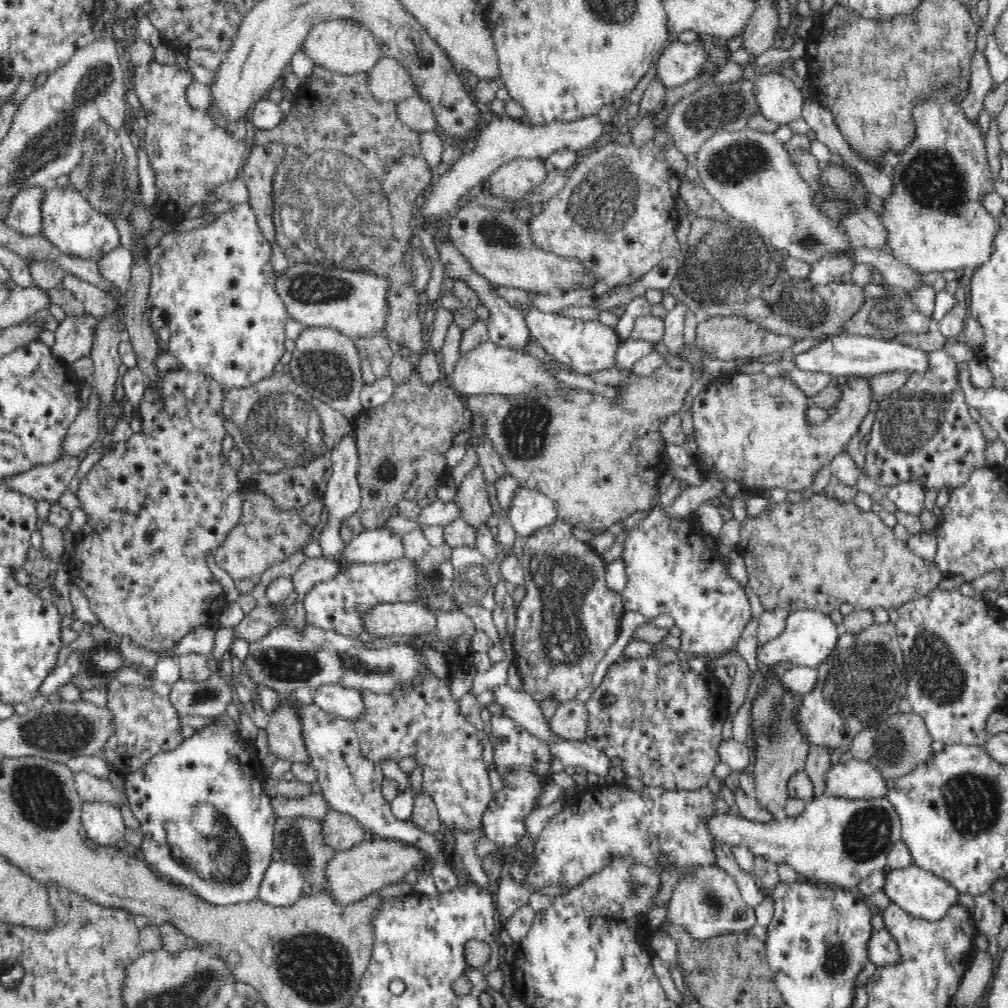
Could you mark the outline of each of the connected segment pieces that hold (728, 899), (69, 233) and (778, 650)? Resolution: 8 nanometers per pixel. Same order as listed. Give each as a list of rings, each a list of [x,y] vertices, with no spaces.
[[[698,867],[696,870],[696,880],[694,882],[680,882],[673,891],[672,899],[666,908],[666,919],[662,922],[683,926],[692,938],[706,941],[713,940],[727,933],[744,933],[748,929],[752,930],[757,924],[754,908],[750,907],[742,899],[737,883],[733,876],[718,867]]]
[[[52,185],[43,193],[40,235],[46,237],[58,251],[66,255],[98,261],[119,245],[121,236],[115,222],[95,211],[84,196],[74,188]]]
[[[800,609],[790,612],[784,630],[776,638],[760,644],[756,650],[757,661],[764,666],[789,662],[794,666],[816,669],[832,653],[839,638],[836,624],[830,617],[817,609]]]

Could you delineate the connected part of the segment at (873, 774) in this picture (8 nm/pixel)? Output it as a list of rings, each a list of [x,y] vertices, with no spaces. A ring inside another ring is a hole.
[[[847,757],[825,774],[825,794],[848,799],[886,797],[886,778],[869,762]]]

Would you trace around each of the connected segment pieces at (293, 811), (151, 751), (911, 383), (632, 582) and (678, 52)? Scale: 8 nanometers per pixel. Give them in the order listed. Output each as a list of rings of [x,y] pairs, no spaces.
[[[317,793],[302,800],[276,800],[272,805],[274,815],[287,819],[302,817],[319,822],[327,812],[324,796]]]
[[[124,686],[108,690],[107,707],[114,714],[115,731],[104,745],[101,756],[120,776],[140,770],[154,754],[175,749],[186,740],[182,736],[179,712],[169,700],[154,694],[150,688]]]
[[[948,350],[927,352],[930,370],[914,372],[908,382],[893,394],[888,394],[882,401],[875,403],[877,417],[864,448],[866,454],[866,470],[871,480],[880,487],[893,487],[901,482],[916,481],[924,487],[925,492],[933,490],[938,494],[943,488],[948,495],[952,489],[963,485],[974,470],[989,468],[986,448],[989,442],[985,438],[979,423],[970,416],[970,407],[965,402],[965,394],[958,383],[960,366]]]
[[[656,506],[656,508],[649,511],[648,515],[638,522],[632,531],[630,531],[624,540],[624,550],[620,555],[620,559],[623,561],[624,569],[626,572],[627,582],[622,593],[622,607],[624,607],[624,614],[626,612],[639,612],[646,619],[654,619],[658,614],[667,614],[674,620],[674,625],[679,628],[681,634],[680,648],[677,651],[679,658],[687,659],[691,657],[699,657],[703,660],[709,658],[717,658],[725,653],[730,652],[735,649],[736,644],[738,644],[742,632],[744,632],[745,626],[750,622],[753,617],[753,610],[751,609],[751,602],[747,592],[745,591],[747,586],[744,586],[739,580],[736,580],[733,576],[730,576],[730,571],[727,569],[729,567],[729,562],[727,558],[723,555],[723,546],[721,541],[724,540],[724,534],[721,533],[718,536],[712,536],[713,547],[707,546],[706,538],[708,534],[701,529],[698,524],[698,519],[695,514],[687,514],[685,516],[671,516],[668,513],[668,508],[666,506]]]
[[[674,38],[657,59],[657,78],[667,89],[676,88],[694,78],[704,60],[706,51],[697,40],[684,43]]]

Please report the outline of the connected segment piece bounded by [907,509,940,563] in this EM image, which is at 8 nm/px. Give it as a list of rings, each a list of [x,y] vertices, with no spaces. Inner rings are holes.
[[[924,509],[920,516],[921,532],[910,536],[907,546],[912,549],[917,555],[930,561],[935,560],[935,554],[938,550],[938,536],[936,530],[939,527],[939,521],[932,512]]]

